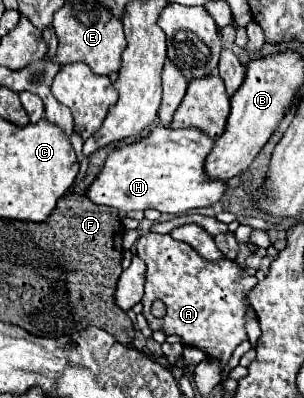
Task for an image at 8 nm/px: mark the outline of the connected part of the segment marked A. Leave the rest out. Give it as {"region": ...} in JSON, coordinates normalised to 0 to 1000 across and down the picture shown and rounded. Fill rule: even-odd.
{"region":[[[477,585],[451,606],[451,641],[484,661],[484,706],[470,761],[470,796],[503,832],[536,832],[543,842],[589,842],[595,862],[615,872],[661,877],[688,902],[714,902],[727,927],[747,912],[786,862],[813,852],[806,832],[806,756],[799,746],[845,716],[845,696],[813,691],[760,651],[681,656],[648,641],[648,631],[569,601],[563,590]],[[536,751],[549,766],[549,791],[516,802],[497,791],[497,761]]]}

